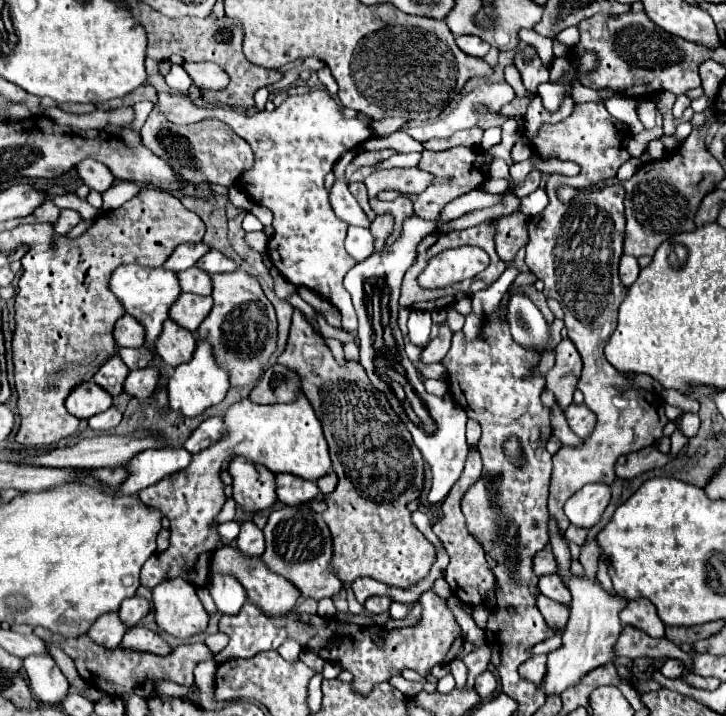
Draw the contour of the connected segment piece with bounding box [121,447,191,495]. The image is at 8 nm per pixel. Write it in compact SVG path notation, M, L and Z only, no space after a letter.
M147 449L133 457L133 461L127 465L129 479L121 485L123 495L139 493L141 489L161 481L169 473L175 473L179 469L185 469L191 463L191 453L185 449Z

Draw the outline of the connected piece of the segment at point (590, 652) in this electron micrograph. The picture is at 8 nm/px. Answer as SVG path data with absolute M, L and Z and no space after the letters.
M571 575L567 579L567 587L573 595L571 617L563 633L563 647L549 653L547 677L545 677L545 683L541 685L547 695L563 693L567 687L575 685L591 669L613 661L615 659L613 647L615 647L619 633L623 631L623 625L619 621L619 611L627 603L623 595L605 591L599 581L593 581L587 575Z

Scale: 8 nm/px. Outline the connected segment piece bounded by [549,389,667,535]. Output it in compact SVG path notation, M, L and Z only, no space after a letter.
M629 391L627 401L631 401L631 407L617 409L613 405L613 397L585 397L585 405L597 415L595 429L589 437L583 439L577 447L561 447L553 455L553 475L551 475L551 491L549 491L549 513L557 521L559 533L563 535L569 527L569 519L563 513L563 503L579 491L587 483L605 483L611 485L615 479L615 461L631 451L639 451L643 447L649 447L657 443L663 437L663 427L667 425L667 419L663 415L661 419L661 407L653 407L651 401L645 399L639 391Z

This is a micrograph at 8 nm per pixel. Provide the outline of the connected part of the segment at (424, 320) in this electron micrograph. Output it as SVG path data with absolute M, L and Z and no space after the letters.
M411 311L409 315L409 337L415 345L427 345L431 333L431 313L429 311Z

